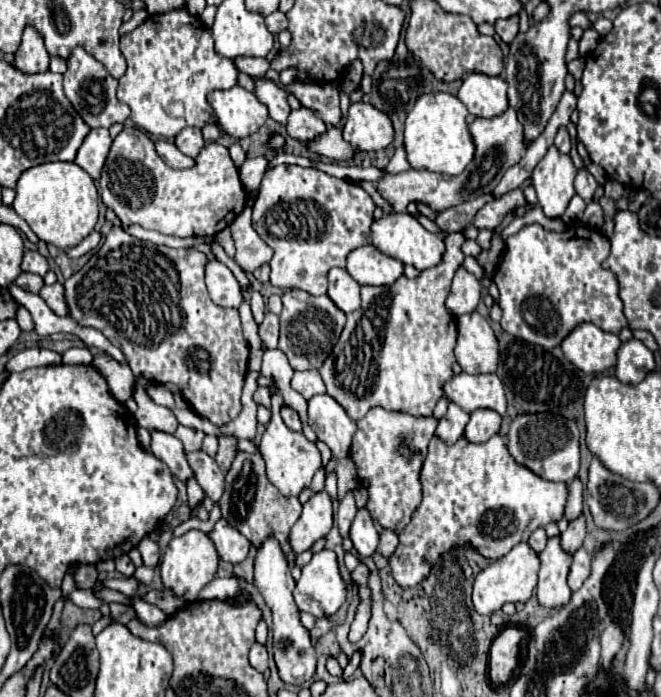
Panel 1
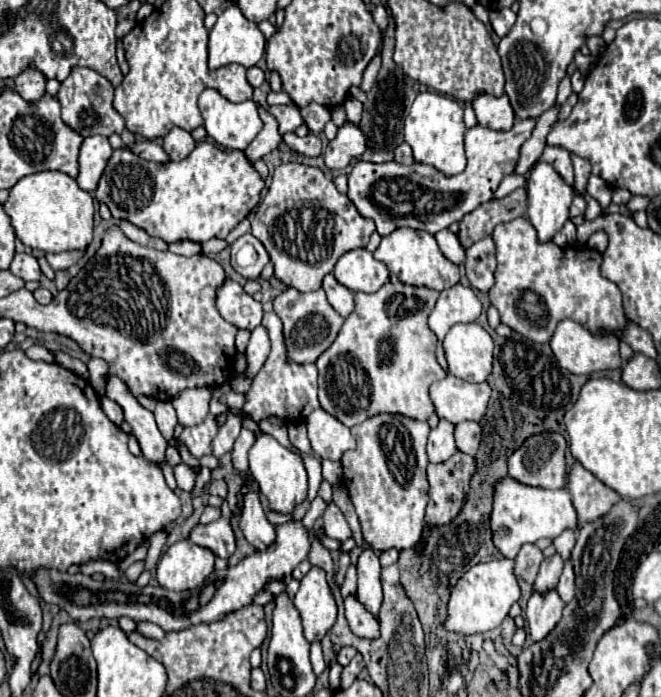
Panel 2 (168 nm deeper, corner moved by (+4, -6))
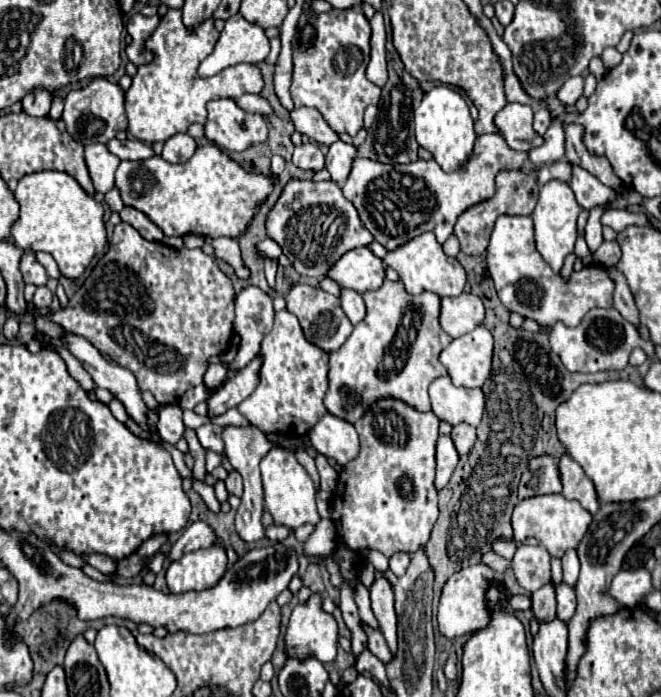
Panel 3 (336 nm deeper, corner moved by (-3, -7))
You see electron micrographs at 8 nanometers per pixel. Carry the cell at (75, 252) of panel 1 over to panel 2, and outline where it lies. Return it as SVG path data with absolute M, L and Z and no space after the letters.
M62 252L62 254L46 254L46 260L50 268L56 272L56 270L68 270L80 256L82 252Z

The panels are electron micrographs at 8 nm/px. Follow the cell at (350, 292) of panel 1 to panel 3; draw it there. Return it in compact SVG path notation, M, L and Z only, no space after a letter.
M341 289L341 307L345 311L345 315L349 317L349 321L353 325L357 325L363 317L365 317L365 303L361 299L361 293L351 291L351 289Z

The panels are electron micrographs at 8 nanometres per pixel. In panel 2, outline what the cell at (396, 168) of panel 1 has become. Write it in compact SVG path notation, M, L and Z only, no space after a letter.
M400 144L394 152L394 160L400 164L412 164L414 156L412 156L412 148L408 144Z

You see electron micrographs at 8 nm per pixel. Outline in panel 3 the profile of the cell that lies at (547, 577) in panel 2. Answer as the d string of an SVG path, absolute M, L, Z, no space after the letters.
M549 581L547 585L543 585L541 589L537 589L531 597L533 605L533 613L537 621L549 621L555 617L555 609L557 609L557 601L555 601L555 585Z

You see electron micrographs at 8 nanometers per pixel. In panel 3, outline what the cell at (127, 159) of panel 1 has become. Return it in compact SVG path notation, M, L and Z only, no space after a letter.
M207 143L185 163L169 163L159 155L145 161L121 161L115 173L115 189L127 207L145 213L167 237L187 233L201 237L239 237L257 205L263 203L275 187L273 175L249 171L223 149Z

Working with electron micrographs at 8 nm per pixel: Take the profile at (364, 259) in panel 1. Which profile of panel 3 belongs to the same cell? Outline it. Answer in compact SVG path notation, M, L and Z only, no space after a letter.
M369 247L351 249L345 253L333 269L327 273L341 287L353 289L357 293L365 293L371 289L379 289L385 281L385 265L379 257L373 255Z

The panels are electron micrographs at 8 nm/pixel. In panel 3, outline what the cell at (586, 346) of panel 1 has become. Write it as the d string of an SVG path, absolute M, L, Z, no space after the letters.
M591 309L579 327L567 327L557 323L549 333L551 349L561 357L563 365L569 371L579 373L597 373L597 371L621 371L629 365L629 353L635 347L641 347L641 337L637 329L627 323L617 309Z

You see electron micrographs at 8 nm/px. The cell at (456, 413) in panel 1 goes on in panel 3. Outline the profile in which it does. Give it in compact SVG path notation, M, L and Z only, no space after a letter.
M441 435L437 441L437 479L435 485L437 489L443 489L449 483L449 477L453 475L457 461L459 461L459 453L453 445L453 439L449 435Z

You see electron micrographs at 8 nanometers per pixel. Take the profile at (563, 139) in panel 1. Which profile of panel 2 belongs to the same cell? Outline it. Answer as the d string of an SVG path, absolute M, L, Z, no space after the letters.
M546 146L540 156L540 162L552 164L554 170L564 178L564 182L574 186L574 170L572 170L570 152L566 152L564 148L558 148L558 146Z

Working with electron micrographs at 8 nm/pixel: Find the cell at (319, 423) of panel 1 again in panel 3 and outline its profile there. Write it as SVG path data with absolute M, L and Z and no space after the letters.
M325 413L317 421L317 425L309 431L309 439L319 453L335 459L339 465L345 465L359 455L359 439L355 427L331 413Z

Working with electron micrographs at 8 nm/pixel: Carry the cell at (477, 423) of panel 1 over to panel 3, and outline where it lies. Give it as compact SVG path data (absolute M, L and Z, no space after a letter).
M455 425L453 431L451 431L451 439L459 451L459 455L469 455L473 445L475 445L475 439L477 439L477 431L473 425Z

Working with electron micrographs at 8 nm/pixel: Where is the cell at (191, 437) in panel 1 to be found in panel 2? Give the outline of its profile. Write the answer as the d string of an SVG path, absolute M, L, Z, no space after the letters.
M222 384L220 388L216 388L216 392L214 392L214 396L212 396L212 402L210 402L210 412L208 412L206 420L204 420L202 424L198 424L198 426L184 428L184 432L182 432L182 436L180 436L182 442L188 446L188 450L190 450L196 458L202 458L202 456L206 456L206 454L212 452L210 442L212 442L212 438L214 438L216 432L218 432L218 416L228 410L228 406L224 406L224 404L218 400L218 396L224 394L224 392L228 392L228 390L230 390L230 388L228 388L226 384Z

